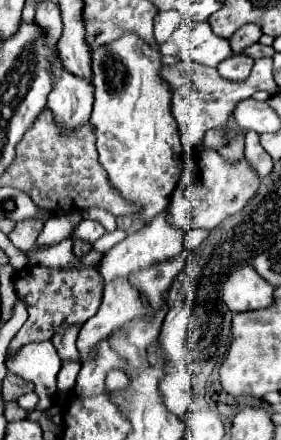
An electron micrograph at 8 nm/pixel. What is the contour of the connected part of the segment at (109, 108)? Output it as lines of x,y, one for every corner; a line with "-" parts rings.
122,33
116,41
110,41
108,45
102,45
100,49
92,51
92,73
94,73
96,91
94,91
94,111
90,123
94,125
98,137
96,141
98,159
108,171
108,179
112,187
122,197
142,205
138,217
144,223
148,223
156,213
168,207
172,189
176,187
184,167
180,129
176,129
176,119
172,117
172,103
170,103
172,89
168,89
168,85
162,85
160,81
162,67
164,63
158,43
146,43
142,37
136,37
136,33

